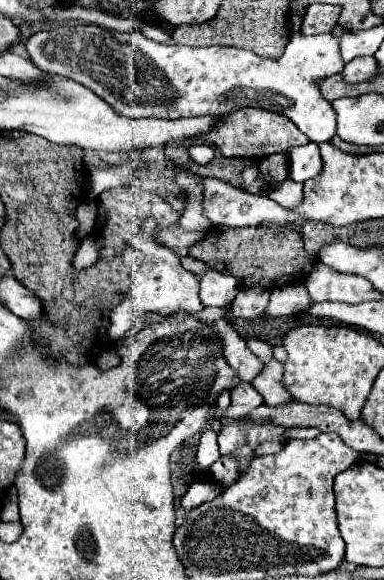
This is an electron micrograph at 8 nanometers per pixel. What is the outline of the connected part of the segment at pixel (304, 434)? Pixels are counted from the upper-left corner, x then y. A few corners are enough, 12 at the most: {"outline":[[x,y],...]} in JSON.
{"outline":[[289,428],[287,438],[315,438],[319,428]]}

